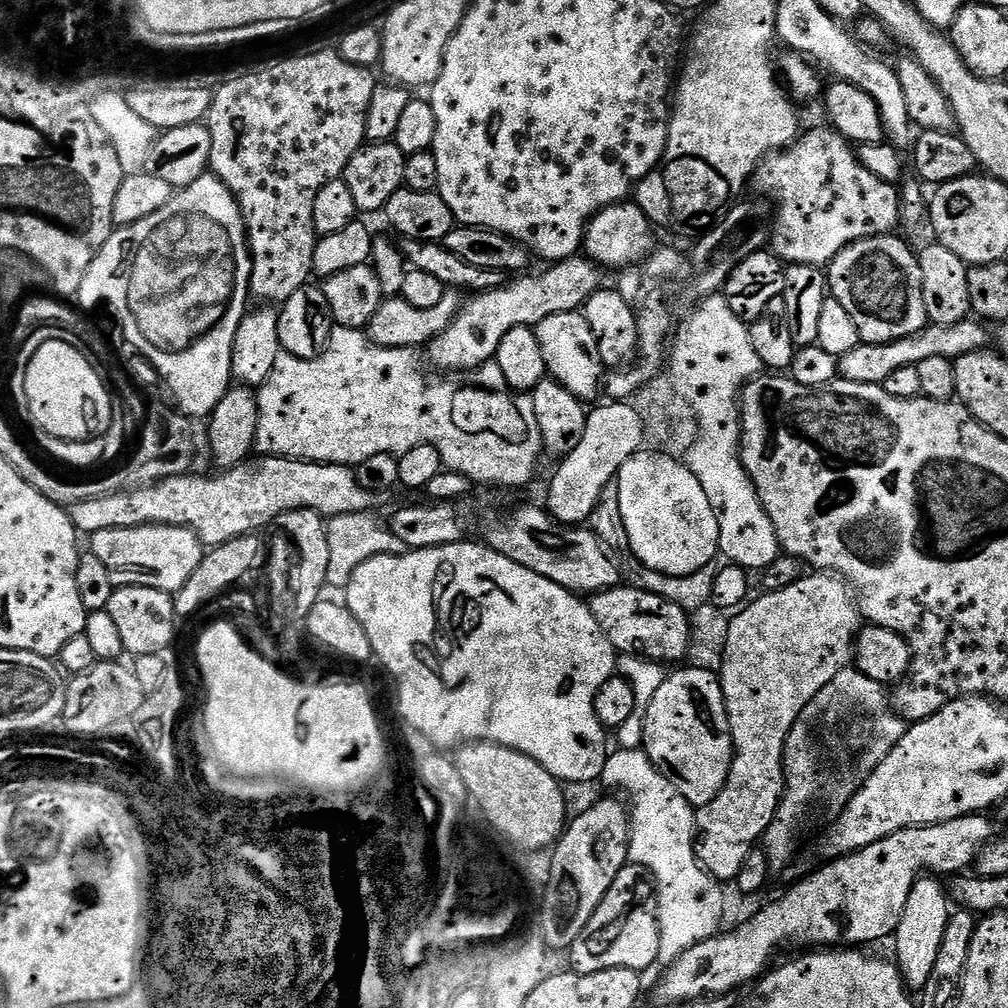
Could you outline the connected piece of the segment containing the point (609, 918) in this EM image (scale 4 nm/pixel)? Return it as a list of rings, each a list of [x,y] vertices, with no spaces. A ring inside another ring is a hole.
[[[628,862],[614,880],[601,904],[594,910],[593,916],[586,923],[586,928],[571,946],[571,967],[582,974],[594,974],[611,968],[629,968],[643,973],[644,968],[654,965],[660,958],[660,917],[656,906],[656,894],[646,870],[642,866]]]

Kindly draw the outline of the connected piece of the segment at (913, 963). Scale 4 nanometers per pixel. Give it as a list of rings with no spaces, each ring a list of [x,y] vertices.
[[[925,874],[914,882],[910,898],[906,898],[906,910],[902,910],[902,922],[898,922],[894,933],[896,956],[894,963],[900,970],[900,976],[912,990],[923,990],[930,982],[930,973],[938,962],[938,953],[942,950],[942,938],[946,938],[946,926],[950,915],[950,896],[935,875]]]

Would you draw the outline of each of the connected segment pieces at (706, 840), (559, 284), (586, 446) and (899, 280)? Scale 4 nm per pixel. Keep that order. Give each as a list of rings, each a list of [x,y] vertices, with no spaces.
[[[816,570],[811,574],[802,575],[800,579],[793,582],[792,585],[786,586],[785,589],[765,591],[761,595],[756,601],[753,599],[751,602],[745,603],[728,621],[729,636],[724,644],[723,660],[718,671],[718,679],[720,688],[724,692],[724,705],[728,711],[728,721],[730,722],[732,765],[728,771],[728,780],[722,786],[720,793],[708,804],[701,804],[696,808],[696,859],[715,880],[721,882],[735,881],[738,870],[742,870],[742,862],[746,862],[746,854],[753,852],[757,845],[761,843],[764,831],[770,826],[784,793],[784,747],[786,746],[786,738],[790,734],[790,730],[796,725],[796,721],[801,719],[804,709],[815,701],[819,692],[828,687],[828,683],[834,678],[838,678],[838,674],[843,668],[847,668],[853,663],[854,641],[856,633],[862,627],[860,605],[857,604],[852,589],[848,587],[845,580],[830,572]]]
[[[577,254],[570,260],[553,263],[540,277],[521,275],[503,288],[490,288],[473,295],[472,301],[461,307],[450,326],[442,330],[426,345],[429,369],[437,368],[440,374],[455,374],[489,363],[498,350],[498,342],[515,328],[532,328],[546,318],[563,312],[583,309],[584,303],[602,287],[601,269],[592,260]]]
[[[604,402],[601,408],[592,408],[588,413],[586,430],[582,438],[572,449],[564,453],[552,481],[548,484],[547,511],[552,519],[560,524],[573,526],[583,525],[591,518],[592,511],[599,505],[599,496],[607,484],[615,481],[620,475],[620,468],[630,459],[633,454],[643,449],[643,420],[632,402]]]
[[[896,234],[871,236],[843,248],[826,268],[830,295],[854,318],[861,341],[892,344],[918,334],[929,323],[922,298],[920,257]]]

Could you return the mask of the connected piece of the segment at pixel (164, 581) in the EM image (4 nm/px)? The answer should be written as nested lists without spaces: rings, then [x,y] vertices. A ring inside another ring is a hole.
[[[143,524],[133,528],[98,530],[91,533],[90,540],[92,540],[90,551],[94,554],[94,558],[99,558],[104,563],[110,574],[110,582],[114,582],[117,588],[146,586],[173,594],[182,586],[186,586],[186,578],[190,578],[190,574],[198,570],[198,562],[202,562],[206,551],[206,545],[188,528],[169,524]]]

